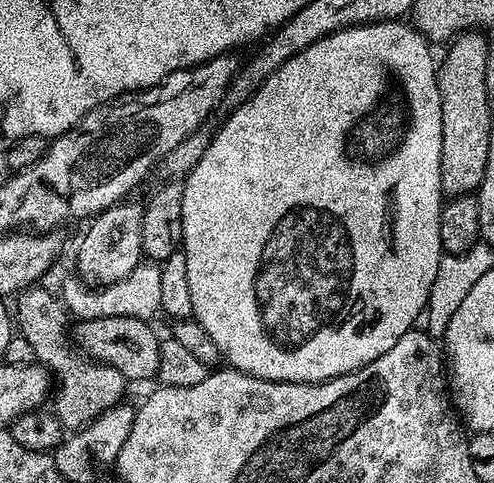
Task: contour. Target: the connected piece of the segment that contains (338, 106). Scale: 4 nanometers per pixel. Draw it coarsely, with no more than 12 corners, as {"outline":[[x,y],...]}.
{"outline":[[333,32],[183,182],[228,367],[327,382],[420,321],[441,96]]}

